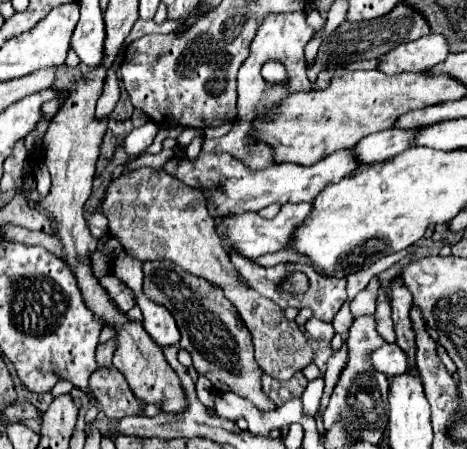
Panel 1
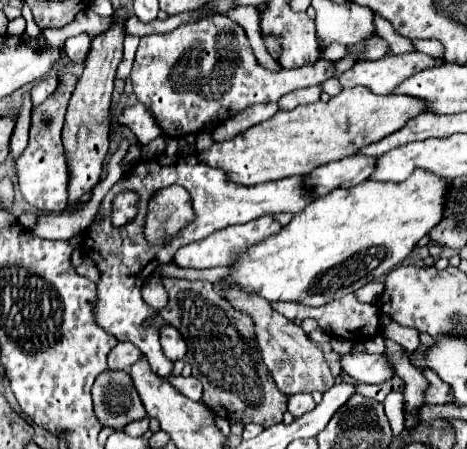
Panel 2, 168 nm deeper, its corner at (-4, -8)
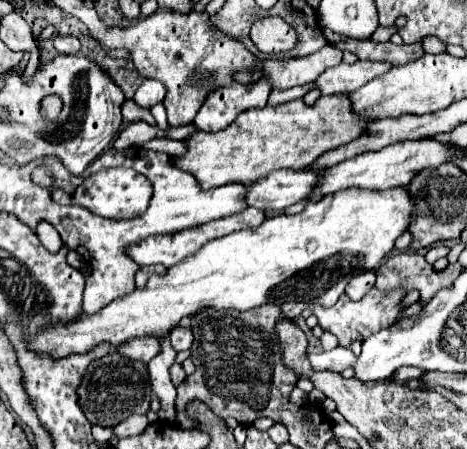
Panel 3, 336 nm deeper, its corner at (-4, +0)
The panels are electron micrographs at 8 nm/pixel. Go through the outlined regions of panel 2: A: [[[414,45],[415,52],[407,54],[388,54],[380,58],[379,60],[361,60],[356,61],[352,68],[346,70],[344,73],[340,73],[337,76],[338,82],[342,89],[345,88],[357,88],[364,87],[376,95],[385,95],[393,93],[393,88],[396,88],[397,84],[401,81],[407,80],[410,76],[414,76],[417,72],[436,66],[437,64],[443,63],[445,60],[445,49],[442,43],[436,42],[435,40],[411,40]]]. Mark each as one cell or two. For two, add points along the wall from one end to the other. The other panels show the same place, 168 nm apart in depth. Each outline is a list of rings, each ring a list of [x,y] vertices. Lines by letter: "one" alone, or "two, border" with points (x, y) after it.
A: two, border (415, 51), (429, 55), (443, 60)

